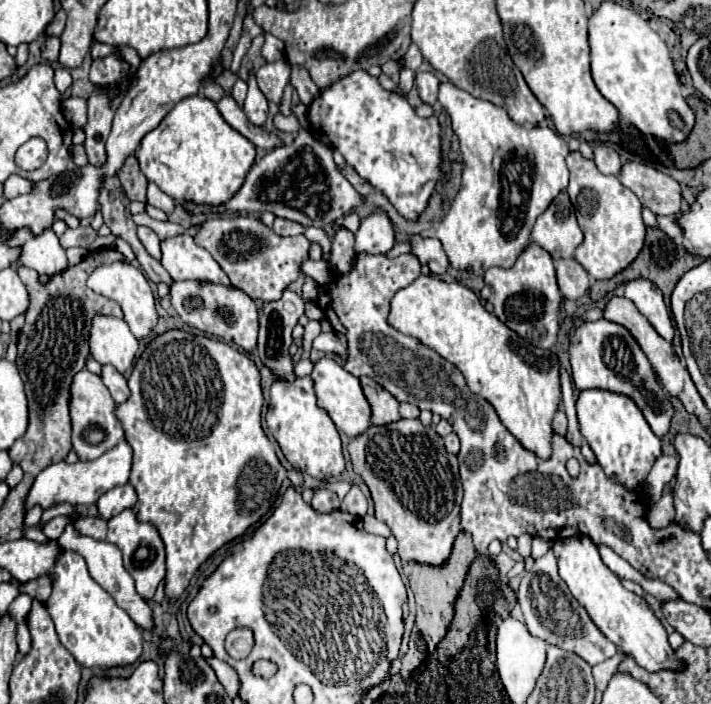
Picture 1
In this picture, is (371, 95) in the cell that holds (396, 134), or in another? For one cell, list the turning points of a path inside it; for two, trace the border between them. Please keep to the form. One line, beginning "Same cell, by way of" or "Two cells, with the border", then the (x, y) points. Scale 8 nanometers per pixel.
Same cell, by way of (402, 130)

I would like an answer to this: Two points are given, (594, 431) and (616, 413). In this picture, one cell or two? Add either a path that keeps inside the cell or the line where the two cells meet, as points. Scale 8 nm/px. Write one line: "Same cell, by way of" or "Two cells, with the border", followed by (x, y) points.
Same cell, by way of (603, 419)

